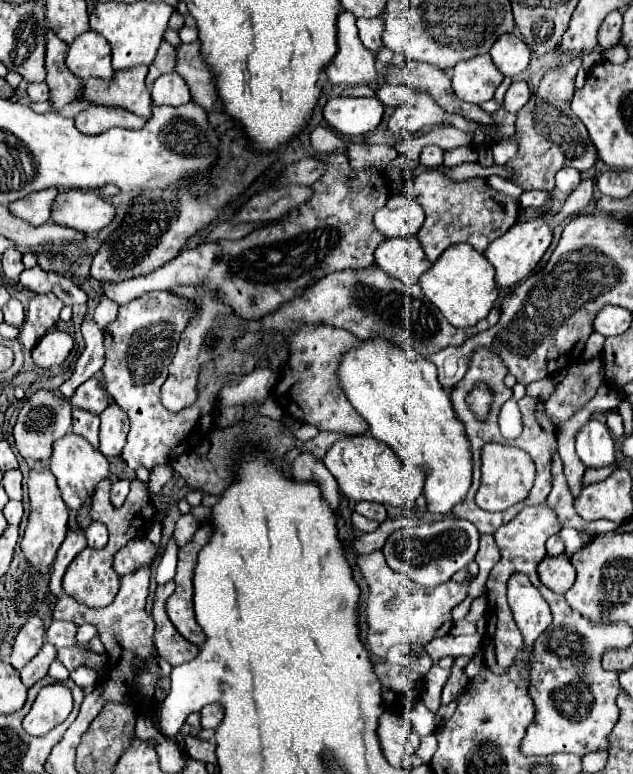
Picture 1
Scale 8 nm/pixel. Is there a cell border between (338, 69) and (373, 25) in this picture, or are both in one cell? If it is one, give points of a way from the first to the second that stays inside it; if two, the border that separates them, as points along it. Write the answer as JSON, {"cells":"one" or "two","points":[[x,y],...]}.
{"cells":"two","points":[[357,18],[356,23],[359,31],[360,41],[362,41],[362,43],[368,49],[370,49],[371,52],[376,53]]}

